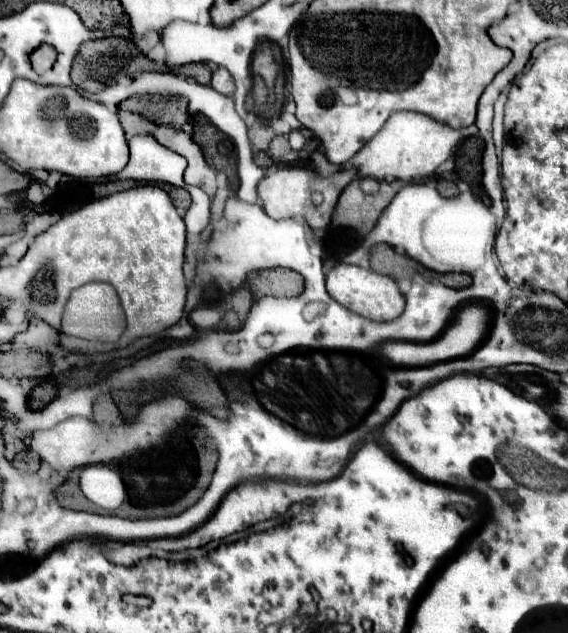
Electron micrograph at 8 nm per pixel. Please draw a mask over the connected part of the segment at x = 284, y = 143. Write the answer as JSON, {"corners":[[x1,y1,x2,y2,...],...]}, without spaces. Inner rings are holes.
{"corners":[[277,135,271,145,269,145,269,155,271,159,277,161,285,161,285,163,293,163,299,159,299,153,289,145,289,137,287,135]]}

